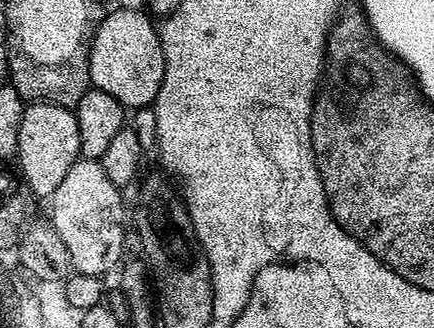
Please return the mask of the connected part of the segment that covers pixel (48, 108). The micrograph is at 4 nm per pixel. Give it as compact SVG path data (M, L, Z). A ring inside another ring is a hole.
M31 103L23 112L19 134L18 170L32 196L49 197L61 185L65 173L73 169L79 160L81 137L77 129L77 117L70 107L59 107L55 103Z

